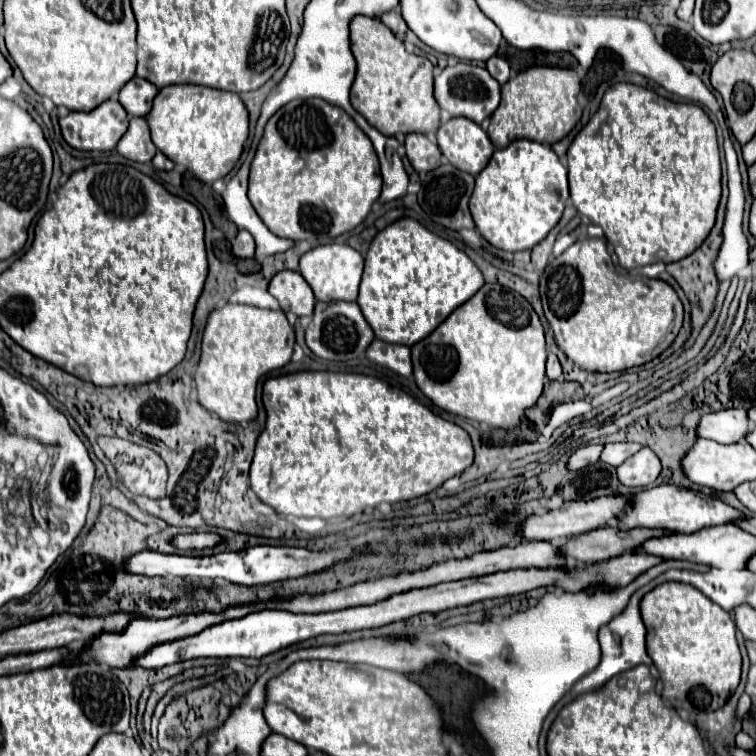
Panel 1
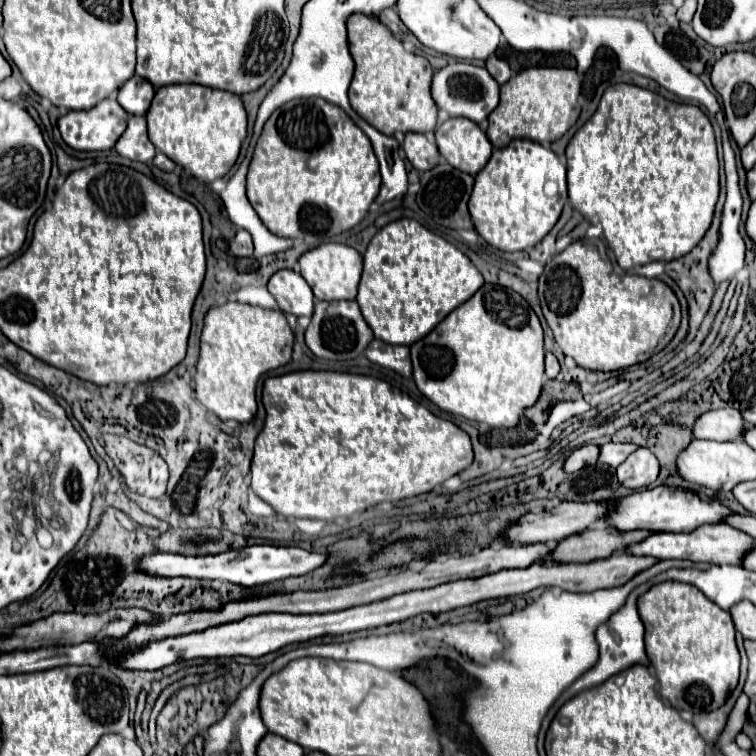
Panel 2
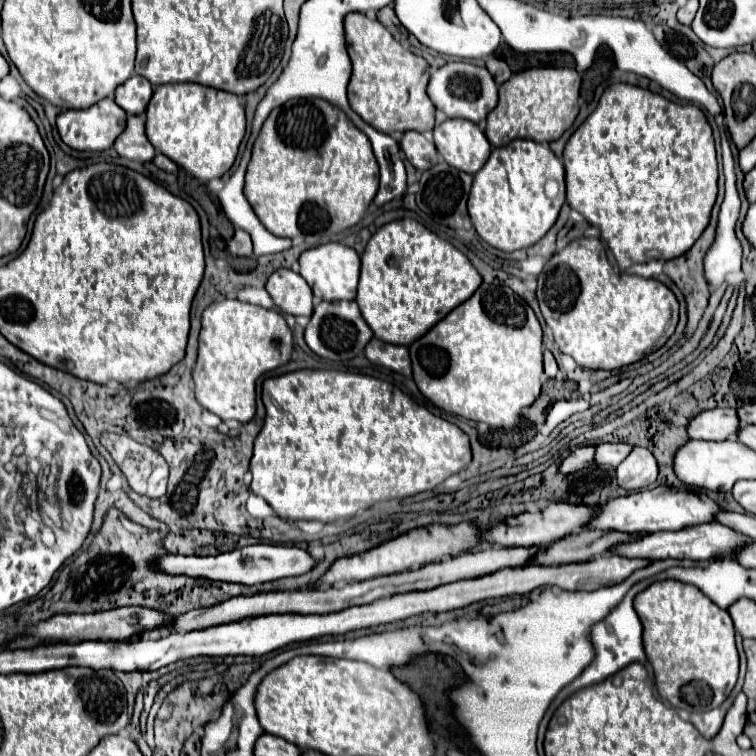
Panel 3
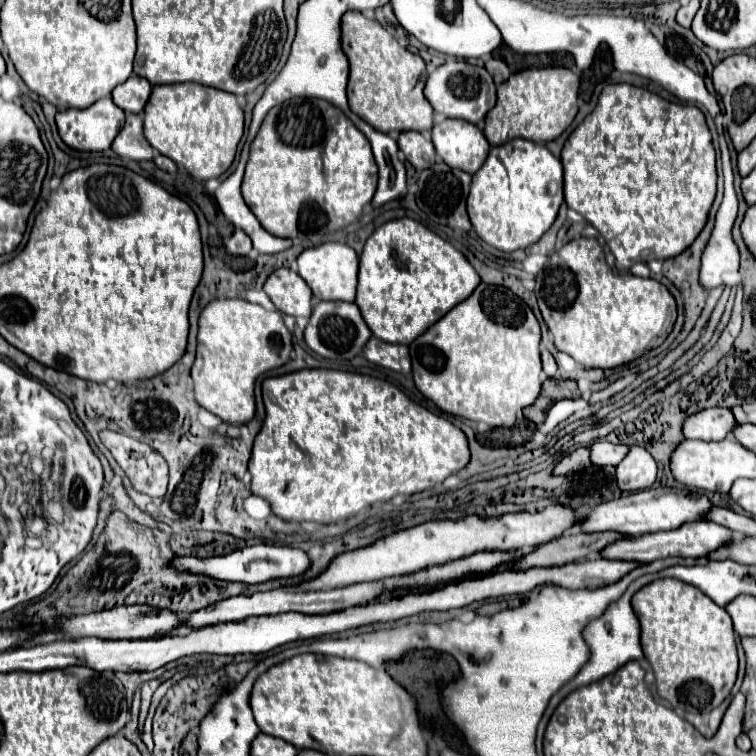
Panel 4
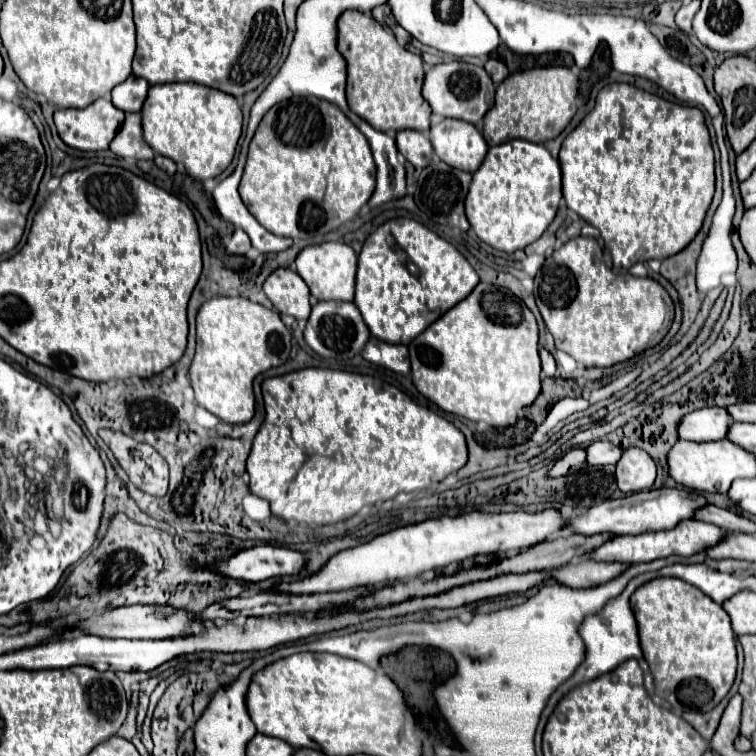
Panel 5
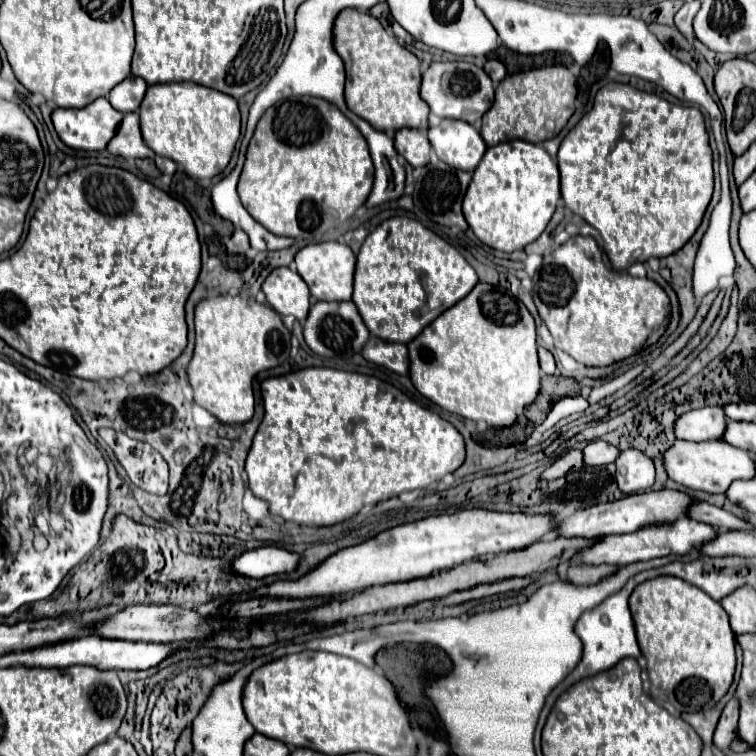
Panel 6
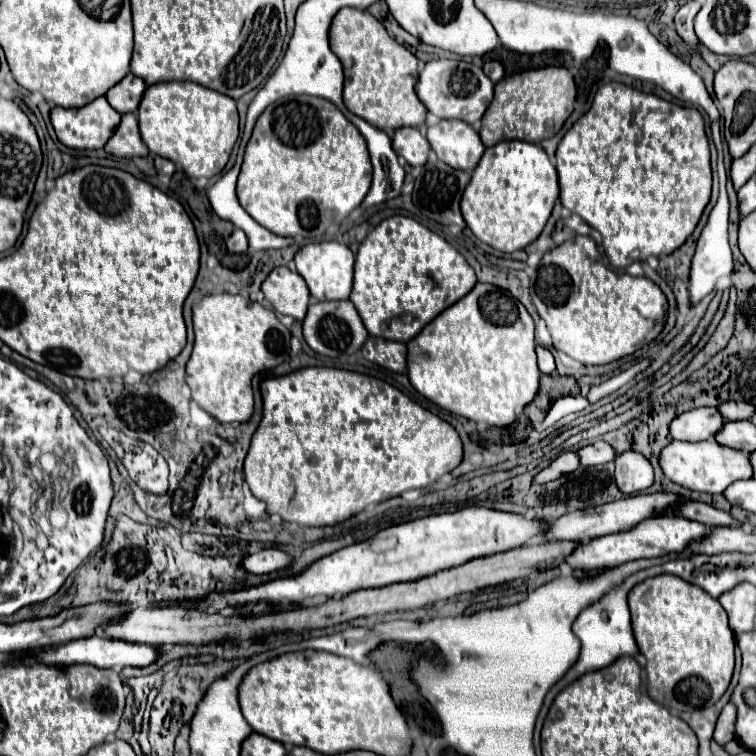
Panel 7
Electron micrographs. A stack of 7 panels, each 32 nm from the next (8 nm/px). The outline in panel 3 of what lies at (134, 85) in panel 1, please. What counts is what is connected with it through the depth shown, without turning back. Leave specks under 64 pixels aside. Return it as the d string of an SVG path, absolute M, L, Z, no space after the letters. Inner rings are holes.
M134 74L116 88L114 100L128 114L142 114L148 106L148 100L152 98L152 92L154 92L152 84L146 78Z

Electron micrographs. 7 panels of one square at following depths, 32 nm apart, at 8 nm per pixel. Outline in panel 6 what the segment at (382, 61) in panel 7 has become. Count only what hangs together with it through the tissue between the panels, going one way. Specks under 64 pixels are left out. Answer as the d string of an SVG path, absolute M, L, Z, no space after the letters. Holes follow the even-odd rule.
M342 10L338 16L336 16L336 22L334 22L334 50L338 52L338 56L342 58L344 66L346 66L346 92L344 92L344 98L346 98L346 104L348 108L364 118L368 124L372 124L374 128L378 130L400 130L404 126L408 128L426 128L426 120L428 120L428 112L430 108L420 100L420 94L418 94L418 86L420 86L420 60L410 52L406 50L404 46L400 46L396 42L394 36L390 36L384 26L374 18L370 16L368 12L360 12L360 10Z

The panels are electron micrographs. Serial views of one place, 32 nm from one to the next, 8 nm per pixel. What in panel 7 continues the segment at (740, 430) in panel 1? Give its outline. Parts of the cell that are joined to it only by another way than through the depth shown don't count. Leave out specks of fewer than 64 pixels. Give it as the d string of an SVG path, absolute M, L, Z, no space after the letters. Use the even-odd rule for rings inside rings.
M704 406L694 408L688 412L682 412L670 422L670 436L674 440L686 440L686 442L700 442L714 438L714 434L722 428L724 418L716 408Z

